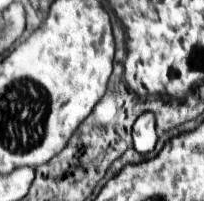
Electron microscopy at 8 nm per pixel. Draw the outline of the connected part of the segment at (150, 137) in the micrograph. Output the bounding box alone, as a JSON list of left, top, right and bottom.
[132,111,156,155]

